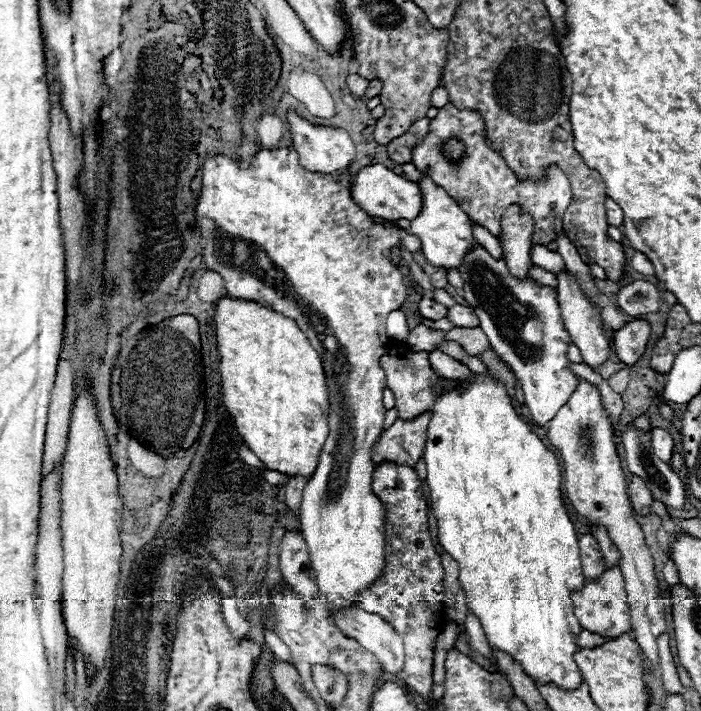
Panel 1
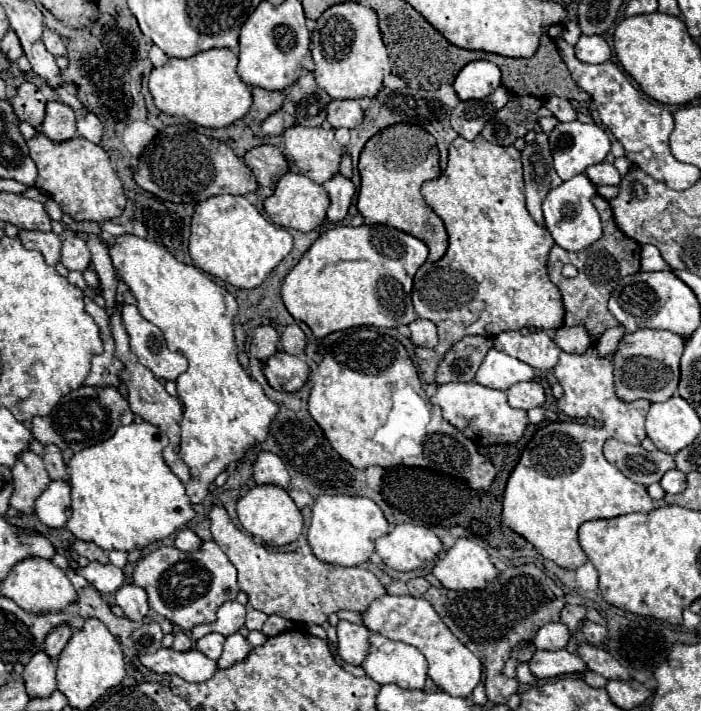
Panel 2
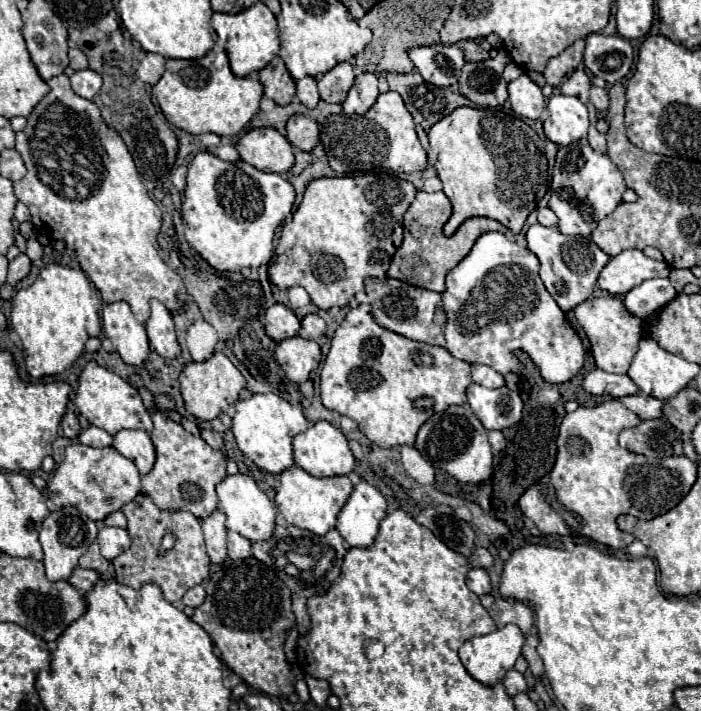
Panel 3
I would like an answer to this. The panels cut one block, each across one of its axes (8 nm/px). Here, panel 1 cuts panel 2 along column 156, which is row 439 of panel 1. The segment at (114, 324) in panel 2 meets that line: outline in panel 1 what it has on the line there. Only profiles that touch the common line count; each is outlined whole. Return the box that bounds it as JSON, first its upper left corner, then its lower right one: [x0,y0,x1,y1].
[372,410,432,468]

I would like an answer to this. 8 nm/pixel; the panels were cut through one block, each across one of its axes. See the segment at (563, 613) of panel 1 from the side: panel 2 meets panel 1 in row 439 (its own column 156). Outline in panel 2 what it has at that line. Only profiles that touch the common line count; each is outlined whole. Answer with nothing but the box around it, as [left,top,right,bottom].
[66,422,192,550]

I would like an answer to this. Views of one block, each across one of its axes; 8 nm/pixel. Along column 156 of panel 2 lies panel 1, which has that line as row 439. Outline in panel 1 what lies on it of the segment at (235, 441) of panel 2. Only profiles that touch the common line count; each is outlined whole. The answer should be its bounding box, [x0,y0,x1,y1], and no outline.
[216,298,330,482]

